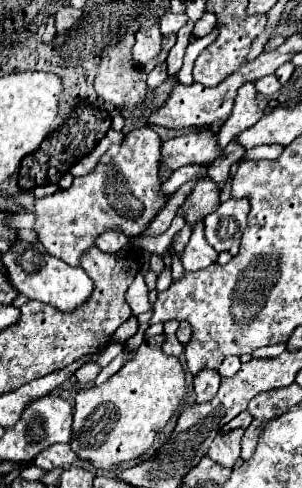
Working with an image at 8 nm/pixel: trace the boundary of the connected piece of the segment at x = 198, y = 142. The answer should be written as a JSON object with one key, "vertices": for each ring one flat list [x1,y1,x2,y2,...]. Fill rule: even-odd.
{"vertices":[[209,128,201,132,187,132,181,136,175,136,161,146,161,168,177,170,185,164,201,164,201,162,213,162,223,152,217,150,217,136,211,134]]}

